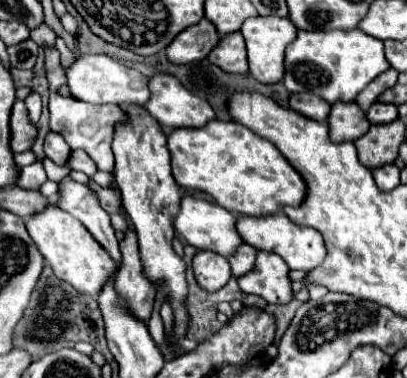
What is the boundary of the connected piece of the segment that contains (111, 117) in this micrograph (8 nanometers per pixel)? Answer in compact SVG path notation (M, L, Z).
M57 47L43 49L45 51L45 65L47 65L47 79L51 83L51 97L49 97L49 127L55 133L61 133L71 149L83 149L97 165L99 171L113 171L113 151L111 151L111 141L113 141L113 131L115 125L123 119L121 107L111 107L111 105L93 105L93 103L83 103L73 97L61 97L57 89L63 85L63 67L59 63L59 51Z

